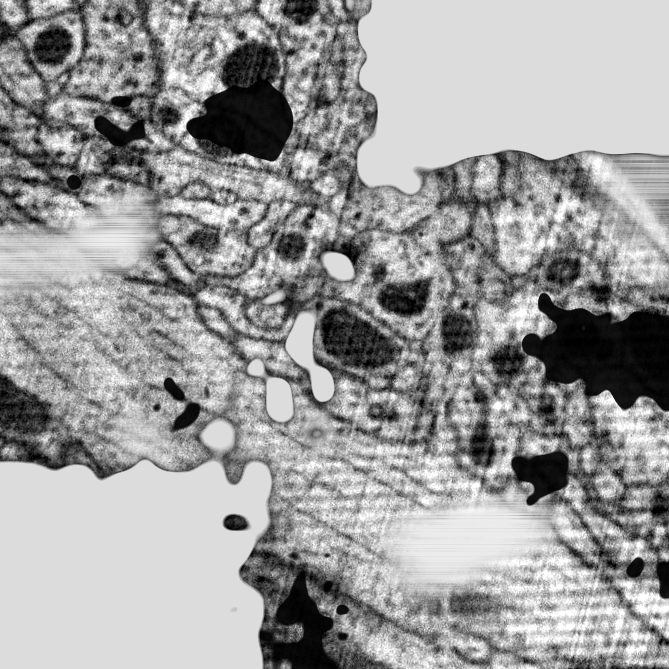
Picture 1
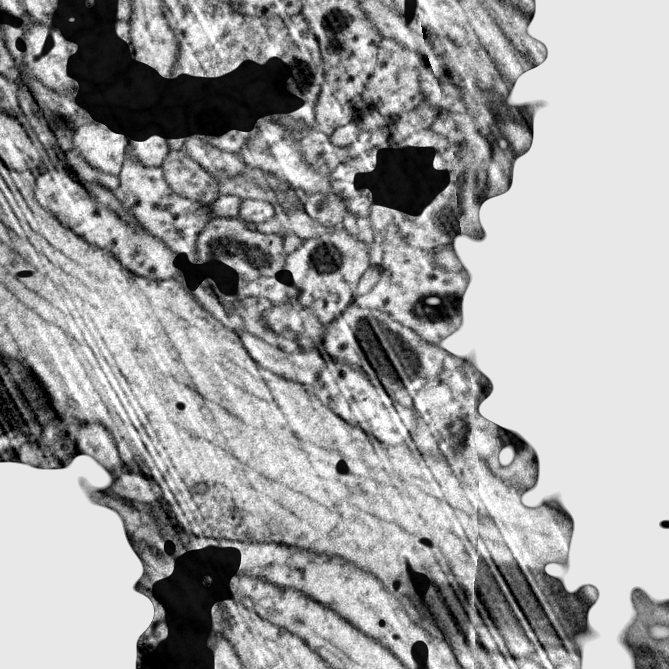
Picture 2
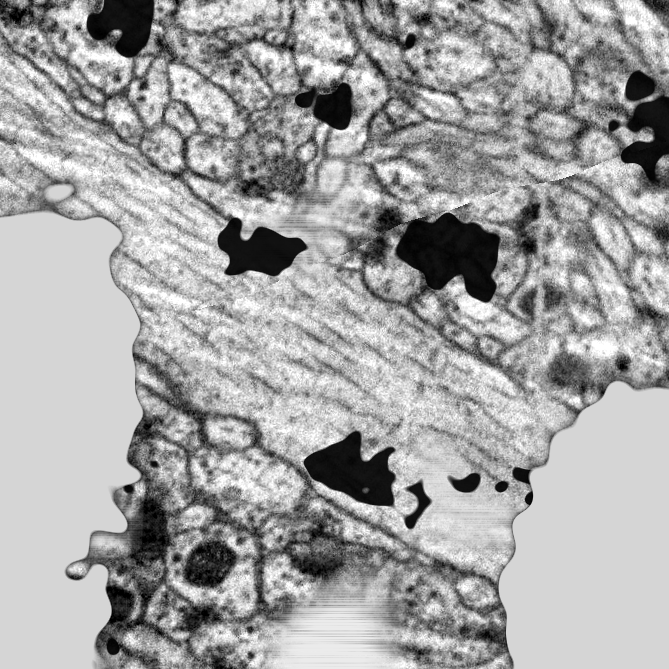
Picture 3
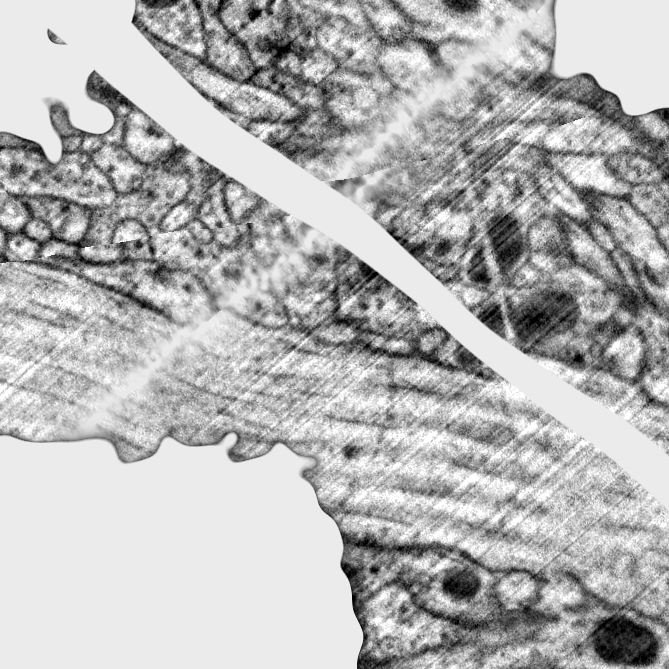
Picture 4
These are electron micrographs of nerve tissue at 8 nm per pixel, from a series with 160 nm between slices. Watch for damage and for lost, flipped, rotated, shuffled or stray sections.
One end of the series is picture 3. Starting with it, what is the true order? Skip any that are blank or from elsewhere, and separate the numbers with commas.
3, 4, 1, 2

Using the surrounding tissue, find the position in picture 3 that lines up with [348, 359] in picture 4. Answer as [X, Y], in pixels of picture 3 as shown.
[403, 327]

